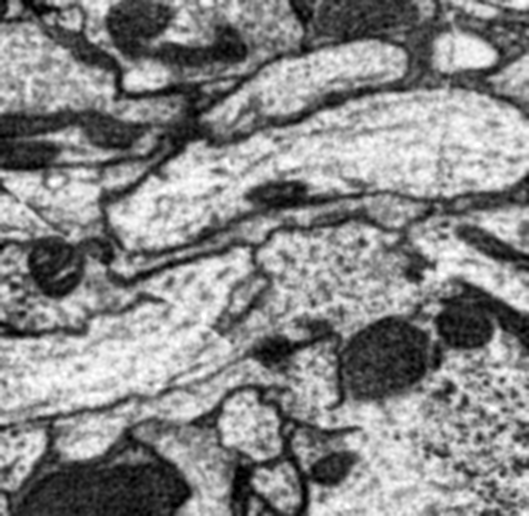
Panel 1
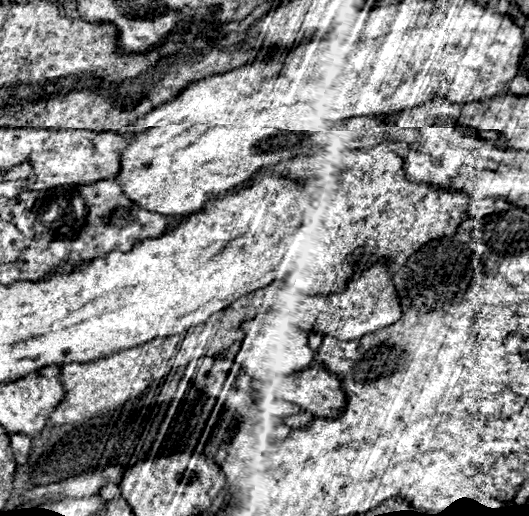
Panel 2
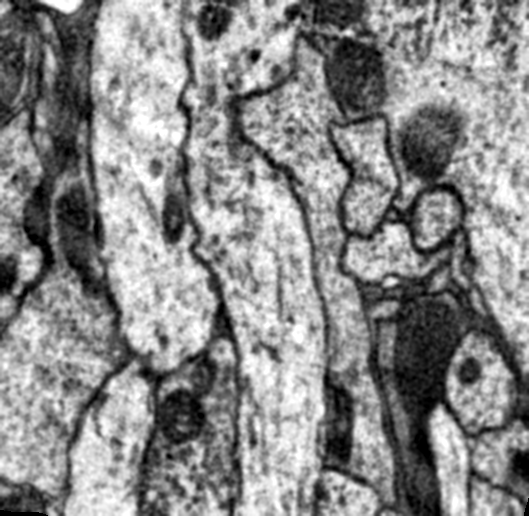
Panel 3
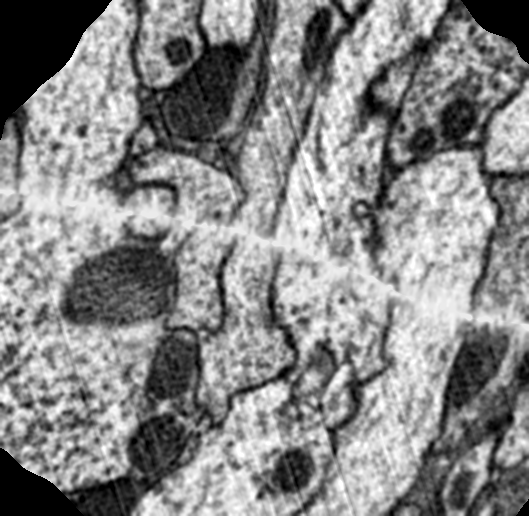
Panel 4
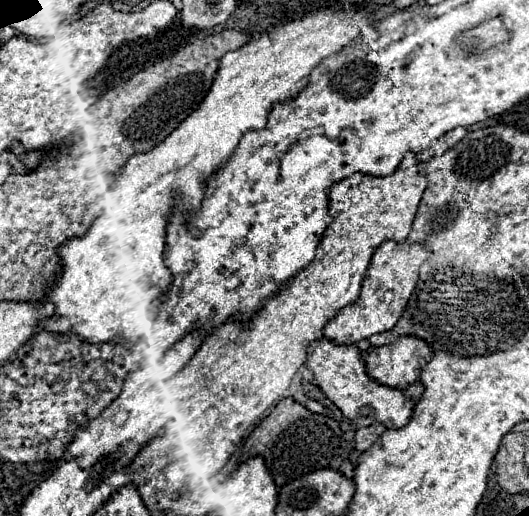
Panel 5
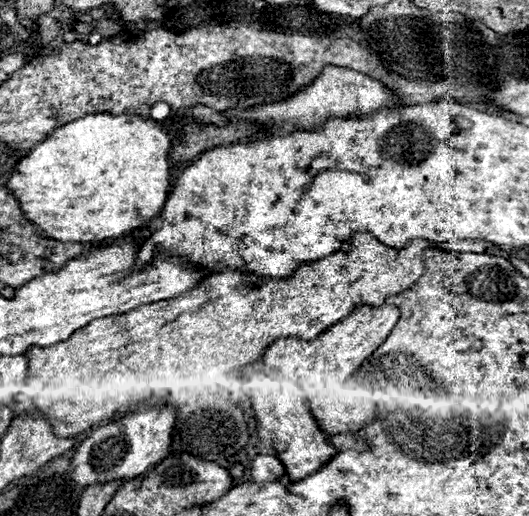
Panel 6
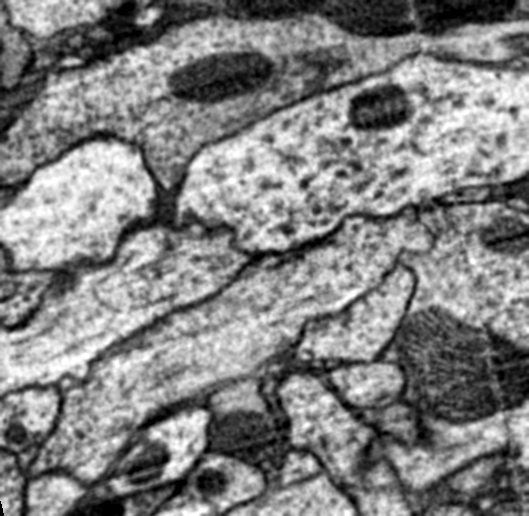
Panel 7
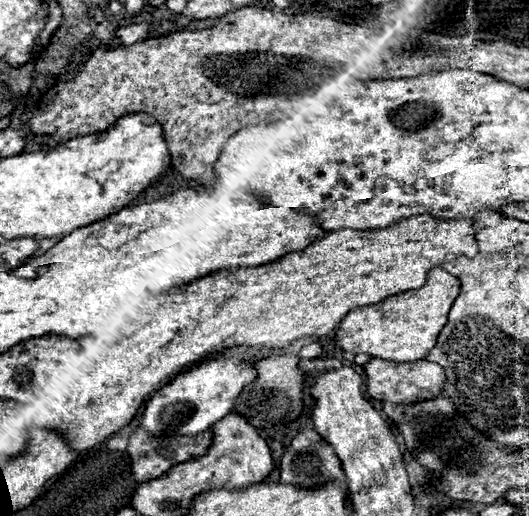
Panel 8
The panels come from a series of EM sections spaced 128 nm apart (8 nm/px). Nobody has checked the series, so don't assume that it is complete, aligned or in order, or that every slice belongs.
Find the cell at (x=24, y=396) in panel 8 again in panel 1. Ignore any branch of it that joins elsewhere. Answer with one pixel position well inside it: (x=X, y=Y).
(x=4, y=460)

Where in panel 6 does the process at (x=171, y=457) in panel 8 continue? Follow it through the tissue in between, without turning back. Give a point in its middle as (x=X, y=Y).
(x=93, y=502)

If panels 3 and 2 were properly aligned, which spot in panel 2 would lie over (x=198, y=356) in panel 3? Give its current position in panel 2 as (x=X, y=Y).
(x=124, y=207)

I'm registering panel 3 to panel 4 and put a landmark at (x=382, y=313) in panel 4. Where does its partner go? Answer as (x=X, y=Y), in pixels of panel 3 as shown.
(x=184, y=205)

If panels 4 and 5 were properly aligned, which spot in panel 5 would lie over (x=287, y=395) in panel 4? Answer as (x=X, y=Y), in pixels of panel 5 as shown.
(x=343, y=154)

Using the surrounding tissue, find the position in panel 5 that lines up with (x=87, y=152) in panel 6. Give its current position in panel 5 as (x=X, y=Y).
(x=79, y=266)

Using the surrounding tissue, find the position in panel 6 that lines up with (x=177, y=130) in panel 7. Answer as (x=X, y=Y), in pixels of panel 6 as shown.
(x=193, y=119)

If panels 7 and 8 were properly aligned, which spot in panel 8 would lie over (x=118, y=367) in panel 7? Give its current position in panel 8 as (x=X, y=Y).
(x=150, y=327)

